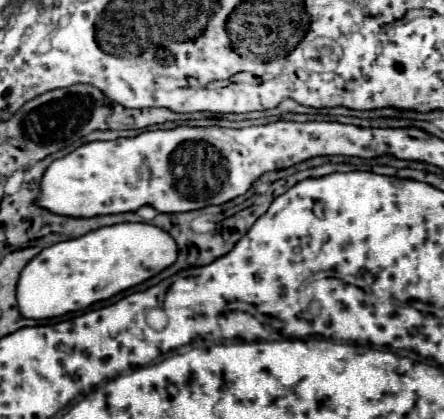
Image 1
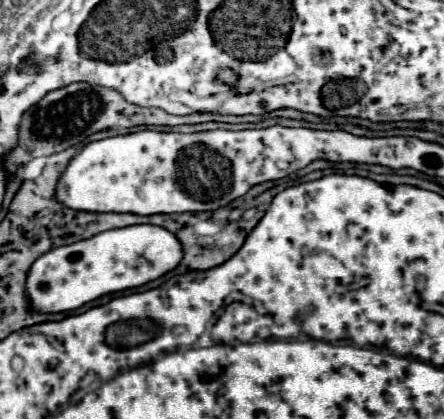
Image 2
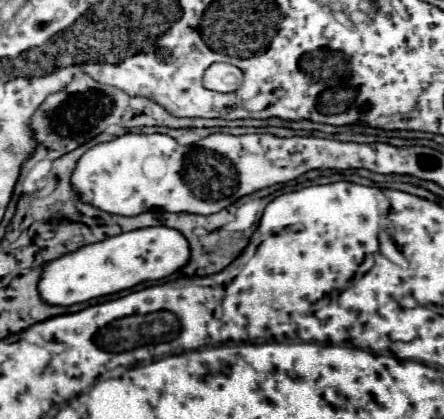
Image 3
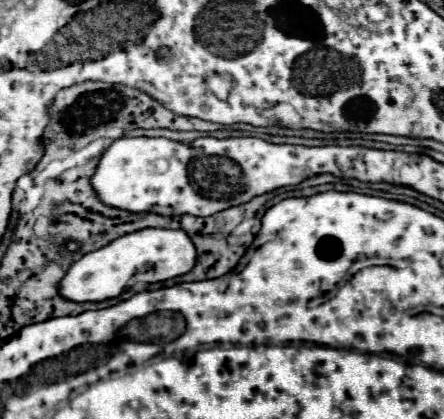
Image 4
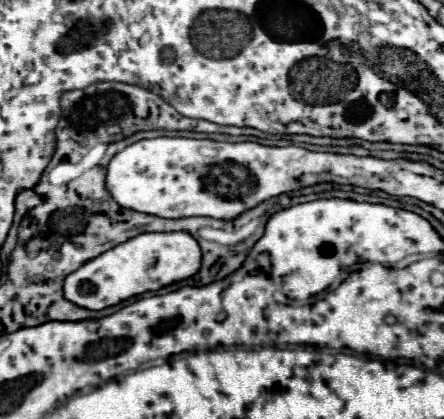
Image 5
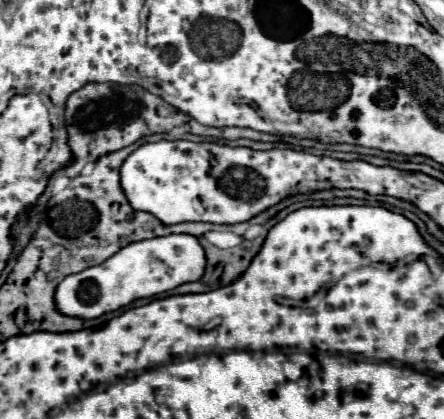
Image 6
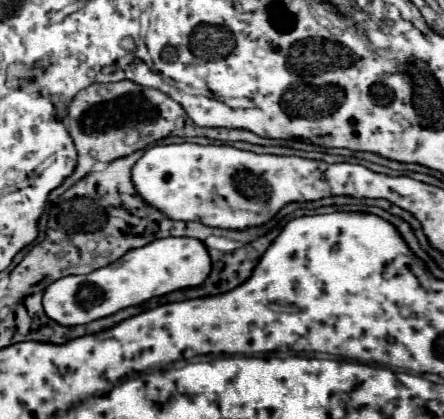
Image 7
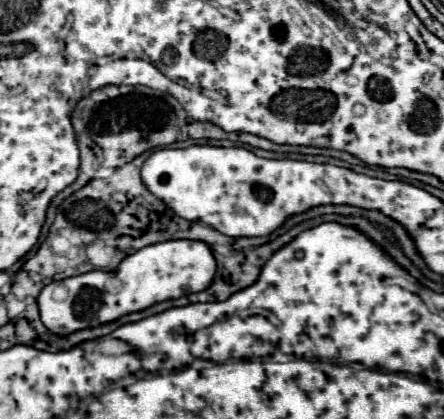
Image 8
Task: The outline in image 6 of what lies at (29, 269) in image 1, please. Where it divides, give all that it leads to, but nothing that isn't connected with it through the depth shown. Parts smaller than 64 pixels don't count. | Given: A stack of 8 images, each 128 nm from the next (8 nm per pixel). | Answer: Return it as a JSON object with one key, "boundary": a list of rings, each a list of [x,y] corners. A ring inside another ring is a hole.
{"boundary":[[[170,234],[162,238],[134,242],[124,246],[120,252],[116,252],[100,266],[92,266],[78,274],[66,276],[56,288],[54,304],[56,310],[64,316],[90,320],[106,312],[124,308],[138,298],[150,298],[168,292],[180,284],[196,282],[202,278],[204,268],[206,268],[206,256],[196,236]]]}

